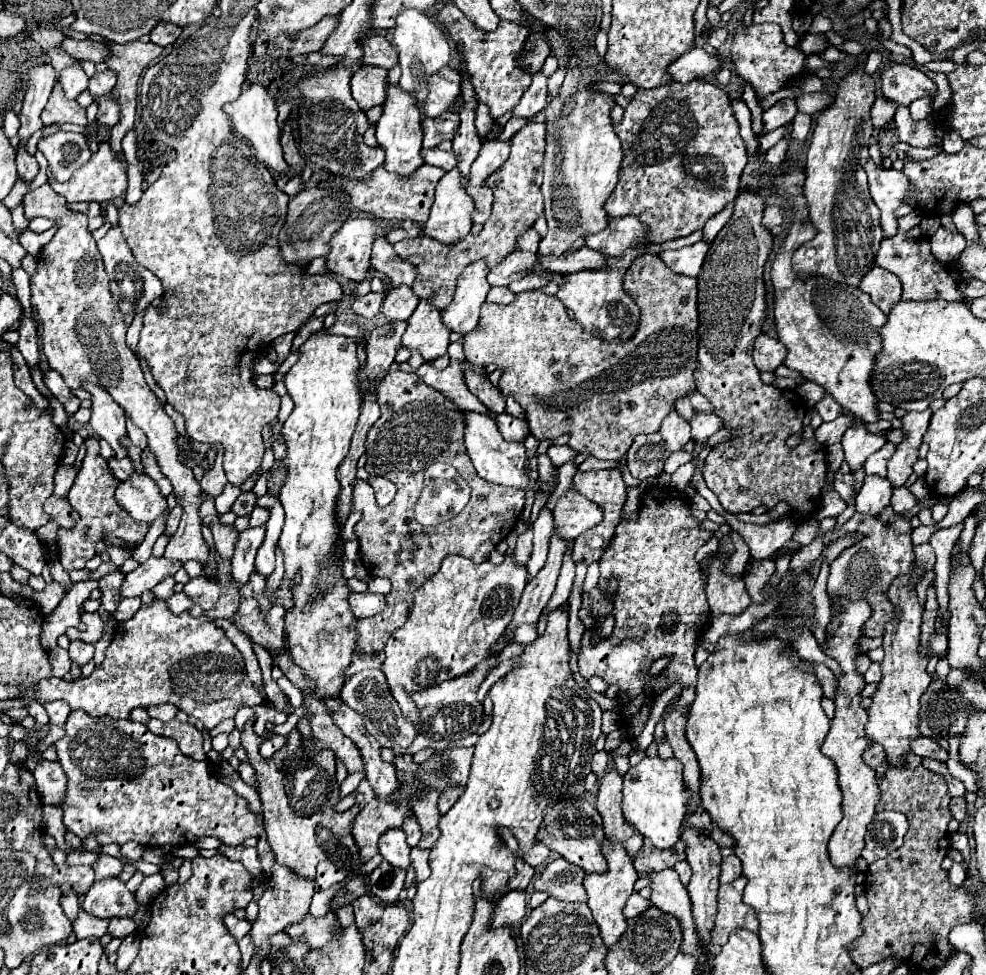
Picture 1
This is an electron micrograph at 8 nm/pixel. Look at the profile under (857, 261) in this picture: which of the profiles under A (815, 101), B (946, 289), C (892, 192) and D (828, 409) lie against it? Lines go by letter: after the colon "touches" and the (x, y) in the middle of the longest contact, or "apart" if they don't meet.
A: touches (826, 107)
B: touches (877, 250)
C: touches (872, 198)
D: apart

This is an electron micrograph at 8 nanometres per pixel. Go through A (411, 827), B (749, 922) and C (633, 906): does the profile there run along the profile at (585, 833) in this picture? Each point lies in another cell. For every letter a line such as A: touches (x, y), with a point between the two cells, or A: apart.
A: apart
B: apart
C: apart

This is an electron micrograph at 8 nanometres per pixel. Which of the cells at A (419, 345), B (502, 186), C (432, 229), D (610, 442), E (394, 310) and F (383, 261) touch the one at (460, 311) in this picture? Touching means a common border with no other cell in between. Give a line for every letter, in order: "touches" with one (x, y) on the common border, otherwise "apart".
A: touches (444, 323)
B: touches (458, 279)
C: apart
D: touches (478, 322)
E: apart
F: apart

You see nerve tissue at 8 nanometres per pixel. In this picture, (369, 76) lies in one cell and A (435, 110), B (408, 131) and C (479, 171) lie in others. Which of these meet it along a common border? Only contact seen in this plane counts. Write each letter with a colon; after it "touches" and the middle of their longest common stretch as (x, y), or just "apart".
A: apart
B: touches (386, 95)
C: apart

